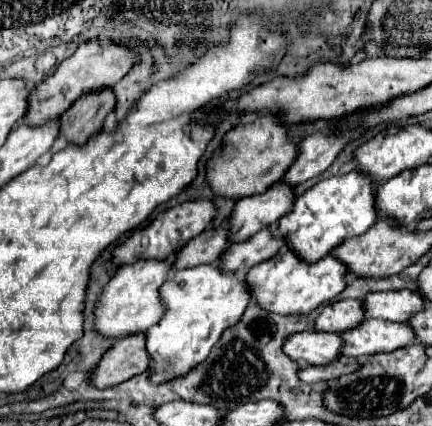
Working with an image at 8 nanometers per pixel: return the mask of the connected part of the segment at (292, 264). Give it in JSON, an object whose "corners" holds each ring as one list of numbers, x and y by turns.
{"corners":[[288,247,276,253,272,259,262,261,260,265,252,267,246,273,246,281,252,287,252,297,262,305,266,311,274,311,280,315,292,315,292,313,310,313,320,303,330,301,346,287,346,273,348,267,342,265,340,259,326,255,322,261,306,263,300,261,298,255]]}

